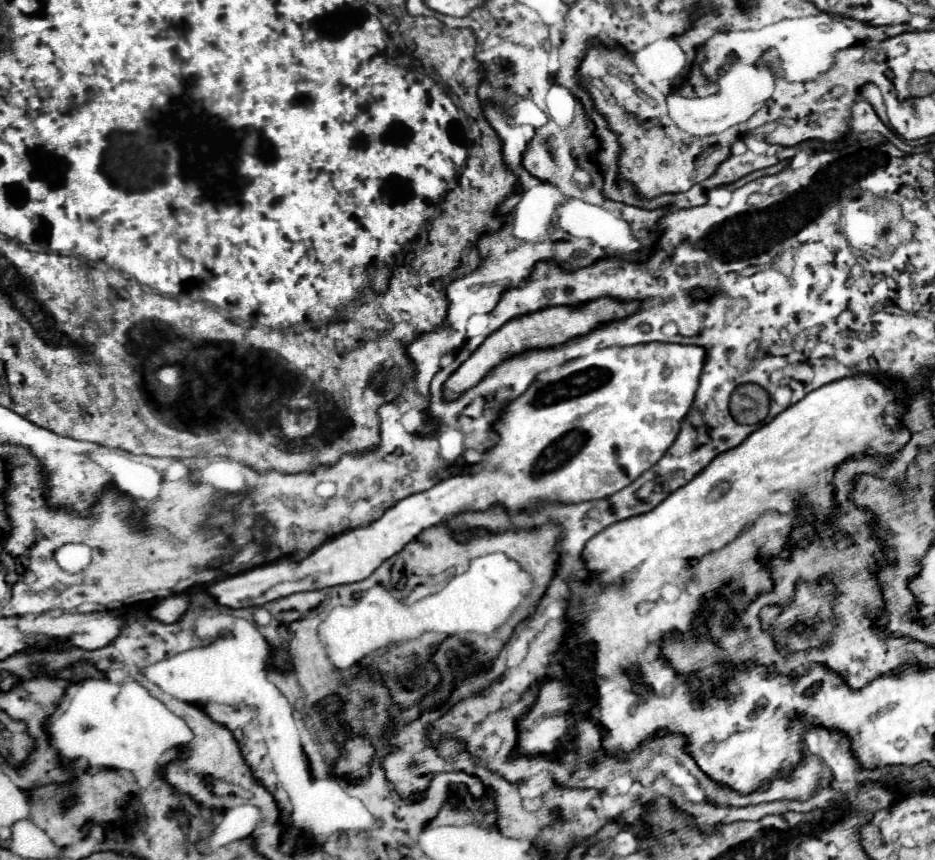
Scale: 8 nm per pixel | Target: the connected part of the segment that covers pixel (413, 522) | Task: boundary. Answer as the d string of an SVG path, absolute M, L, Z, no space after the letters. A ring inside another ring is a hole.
M637 344L623 348L603 348L599 352L591 352L577 360L567 362L563 368L547 372L539 376L529 390L517 400L509 402L503 410L497 432L501 440L487 450L489 458L471 466L467 474L451 476L443 482L437 482L429 490L411 494L399 500L393 508L389 508L379 520L369 524L367 528L355 528L337 536L335 540L323 544L309 558L301 562L279 560L275 564L257 566L247 572L239 572L239 576L225 576L207 584L207 592L217 598L219 604L229 608L247 608L261 606L281 596L289 596L303 590L319 590L337 584L351 584L365 580L375 568L379 568L387 558L397 554L407 542L415 540L425 528L431 528L443 522L447 516L465 512L465 510L487 510L495 504L501 504L507 512L519 512L523 508L535 508L537 502L563 502L575 504L583 500L607 498L635 478L639 478L645 470L649 470L673 444L679 434L681 420L693 404L699 376L705 364L705 348L691 344ZM487 466L499 466L497 472L485 470Z

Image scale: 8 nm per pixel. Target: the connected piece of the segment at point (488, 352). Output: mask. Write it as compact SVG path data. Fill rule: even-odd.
M601 298L601 300L593 300L587 302L581 308L563 308L563 306L553 306L553 308L545 308L539 310L535 314L529 316L519 316L511 322L507 322L501 330L497 330L495 334L491 334L473 354L471 358L461 364L461 368L457 372L451 374L451 378L445 382L445 398L453 400L457 398L461 392L469 390L471 386L475 386L493 366L497 366L499 362L503 362L505 358L519 354L527 348L543 348L543 346L557 346L563 344L575 336L583 336L589 330L593 330L599 324L611 322L615 318L625 318L629 314L633 314L637 310L637 302L619 302L613 298Z

